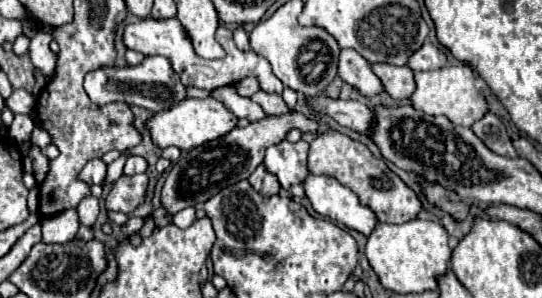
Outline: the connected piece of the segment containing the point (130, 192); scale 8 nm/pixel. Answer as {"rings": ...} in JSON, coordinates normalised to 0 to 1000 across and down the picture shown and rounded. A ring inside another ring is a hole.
{"rings":[[[268,581],[245,587],[245,594],[223,587],[205,628],[194,668],[194,695],[201,708],[242,715],[256,681],[264,681],[271,648],[271,614],[275,614],[275,594]]]}

